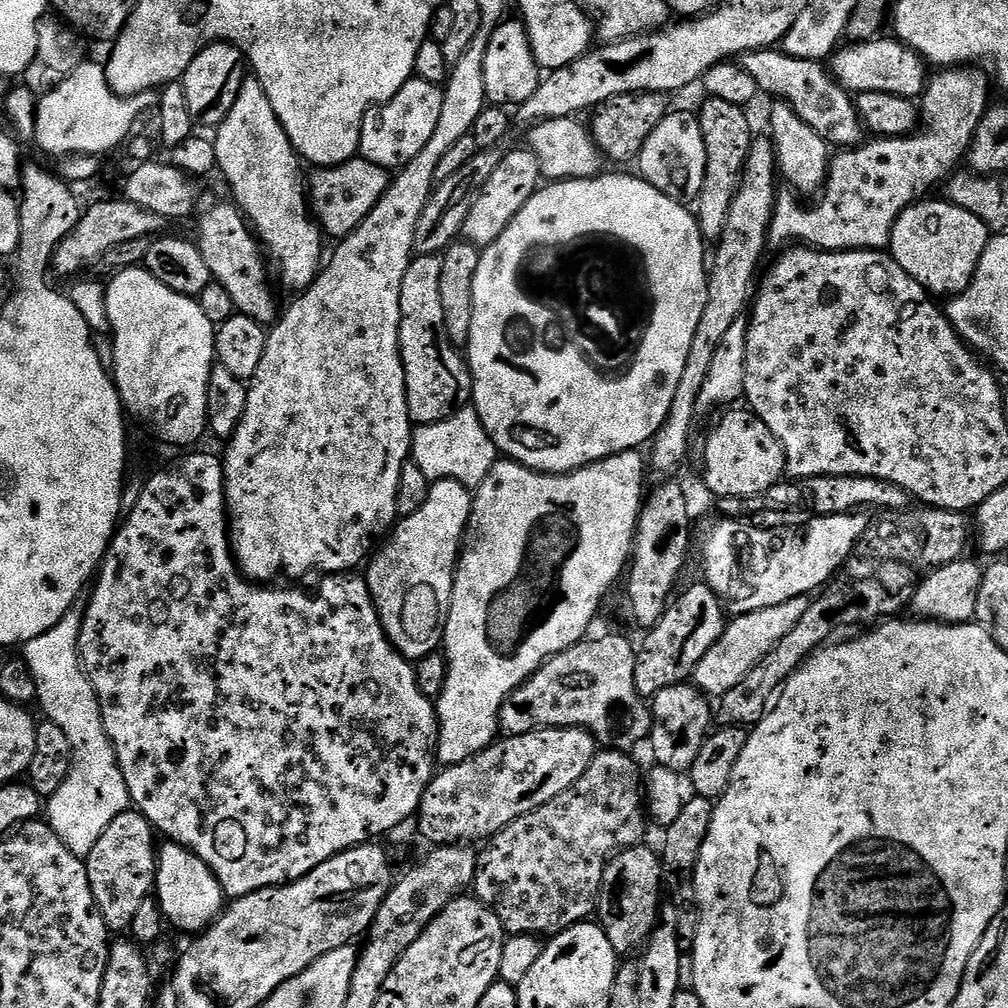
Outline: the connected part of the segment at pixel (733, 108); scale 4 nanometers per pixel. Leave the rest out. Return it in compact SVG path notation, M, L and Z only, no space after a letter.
M708 98L698 115L702 126L702 138L706 146L706 178L702 178L702 190L698 197L700 233L705 241L719 241L730 218L730 206L740 189L744 167L752 149L754 133L743 107L722 100Z

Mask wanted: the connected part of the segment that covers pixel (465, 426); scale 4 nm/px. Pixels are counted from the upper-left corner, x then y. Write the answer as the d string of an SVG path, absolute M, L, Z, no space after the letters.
M465 406L442 422L419 425L412 434L410 459L422 469L429 482L457 480L469 490L475 490L496 464L498 449L490 434L486 434L475 407Z

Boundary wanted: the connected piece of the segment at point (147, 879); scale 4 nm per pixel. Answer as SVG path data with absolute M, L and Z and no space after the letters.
M129 810L118 814L102 838L94 842L94 850L86 858L90 890L96 899L99 912L110 930L131 929L134 913L146 902L156 887L156 865L158 863L158 833L142 813Z

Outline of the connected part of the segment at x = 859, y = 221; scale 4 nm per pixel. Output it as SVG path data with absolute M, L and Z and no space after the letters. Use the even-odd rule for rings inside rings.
M952 66L947 70L940 70L940 72L931 77L927 88L924 90L922 97L922 116L926 121L928 120L928 128L921 127L919 130L912 133L911 136L886 136L883 138L872 138L867 142L861 142L855 148L846 148L837 151L831 157L830 167L828 169L828 179L826 187L823 189L820 201L817 202L813 208L807 208L804 204L799 204L797 193L792 190L788 192L781 191L776 197L776 209L772 215L772 221L768 227L768 248L774 250L783 250L789 246L795 245L797 242L803 242L807 247L819 248L822 252L847 252L849 250L884 250L891 245L892 231L894 230L894 222L898 222L898 218L902 214L902 210L906 210L909 204L915 204L921 198L927 197L928 192L935 184L943 185L957 171L958 165L956 163L963 161L968 155L968 148L972 145L974 134L978 130L978 124L982 122L982 118L987 114L990 107L990 99L988 100L988 80L990 84L990 76L983 72L983 67L980 66Z

